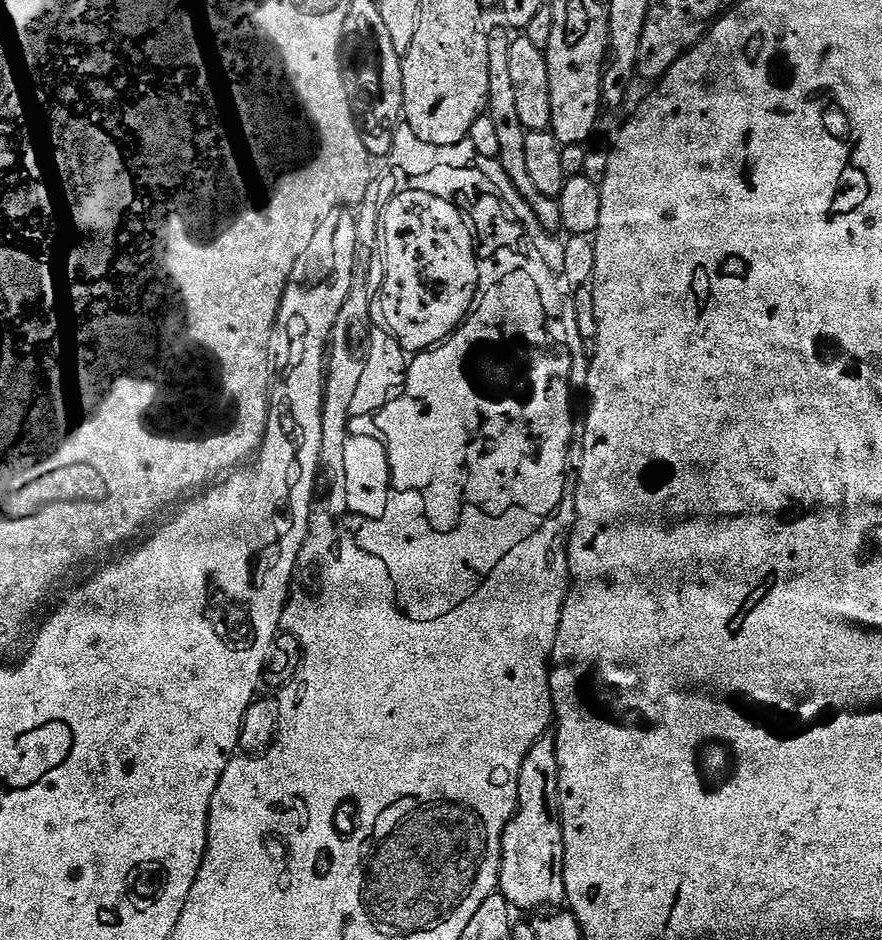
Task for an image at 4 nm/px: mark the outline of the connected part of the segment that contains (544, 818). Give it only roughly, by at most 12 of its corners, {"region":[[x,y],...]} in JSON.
{"region":[[540,736],[518,774],[500,842],[498,892],[513,909],[564,899],[564,839],[548,805],[556,742]]}

